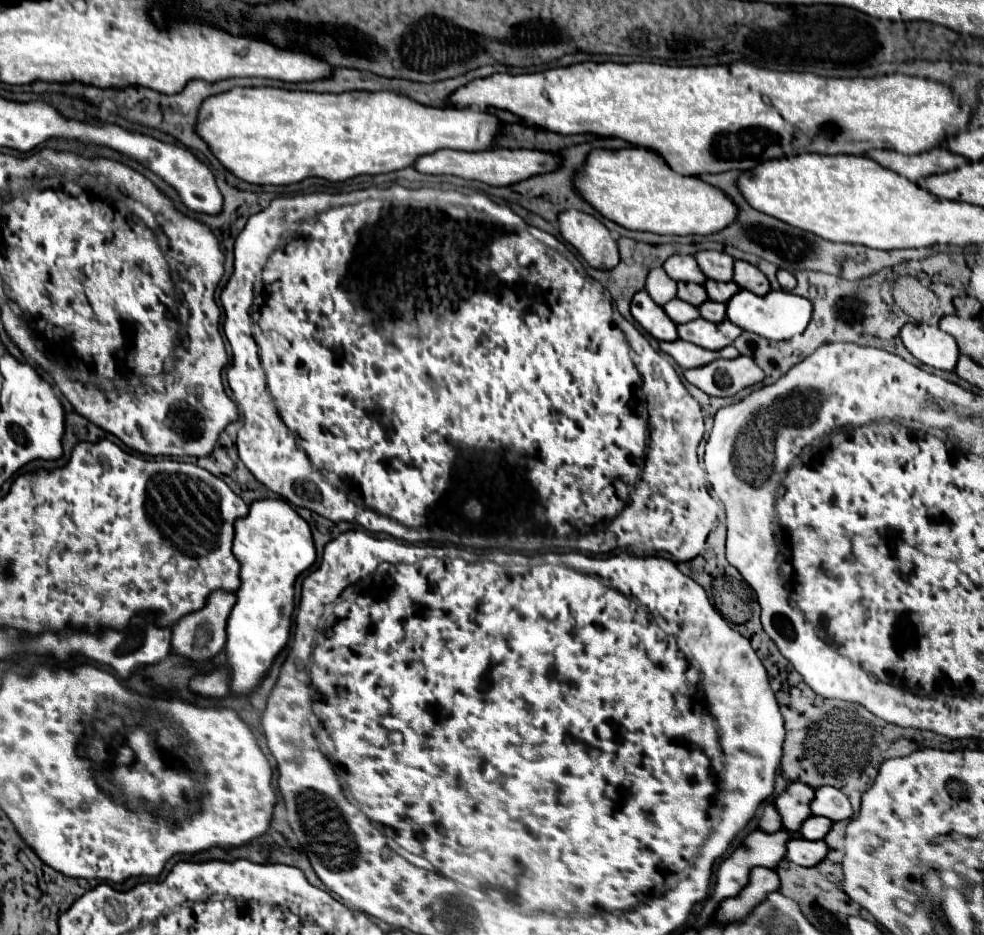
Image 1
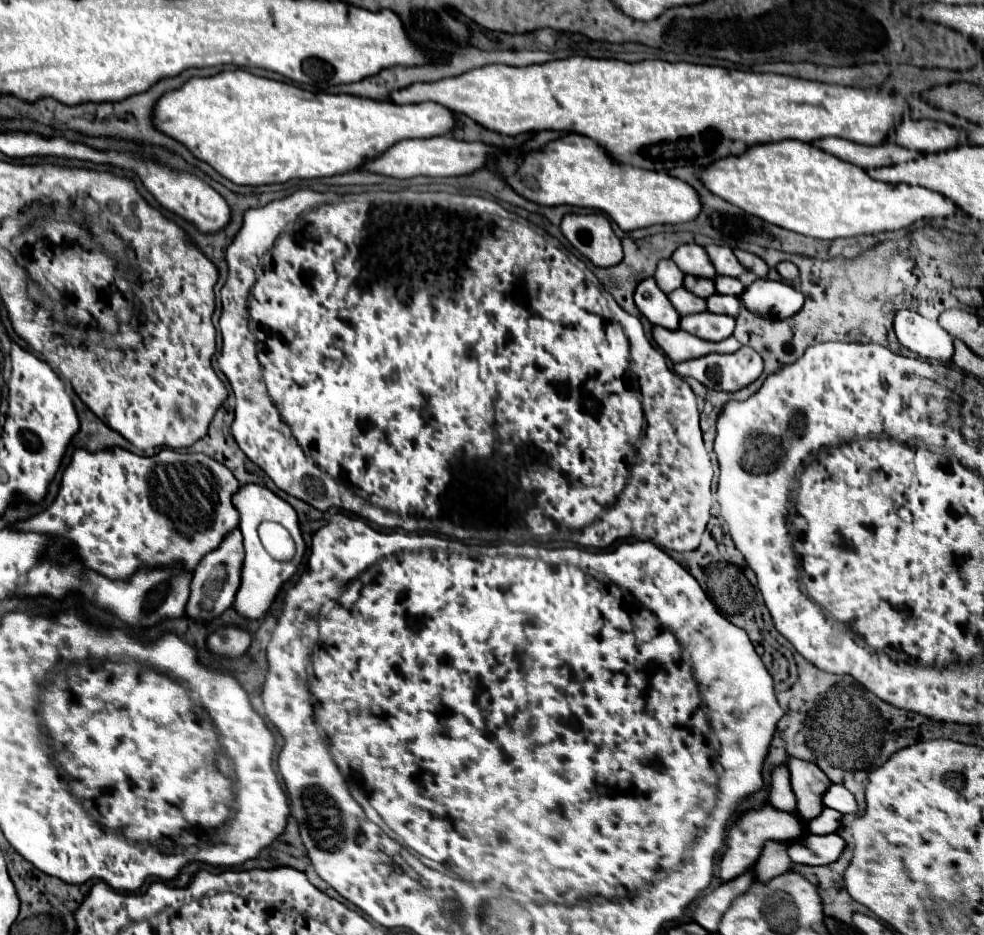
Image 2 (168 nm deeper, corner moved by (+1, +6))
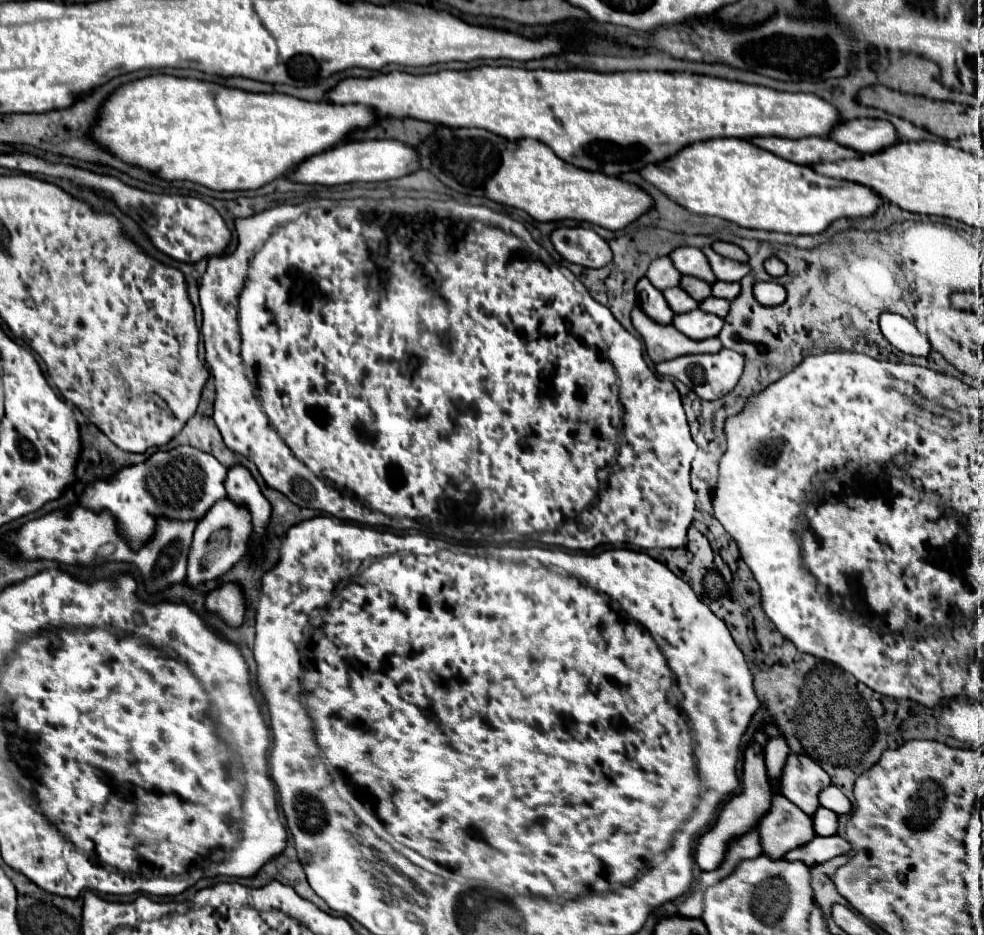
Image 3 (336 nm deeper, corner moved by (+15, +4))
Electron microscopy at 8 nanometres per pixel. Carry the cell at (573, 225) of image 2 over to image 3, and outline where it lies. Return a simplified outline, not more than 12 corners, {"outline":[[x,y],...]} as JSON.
{"outline":[[558,227],[554,249],[582,267],[612,261],[608,243],[592,229]]}

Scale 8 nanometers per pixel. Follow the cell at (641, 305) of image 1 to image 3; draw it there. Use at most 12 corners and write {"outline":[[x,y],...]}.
{"outline":[[646,277],[638,281],[636,291],[648,295],[642,305],[650,319],[668,325],[674,313],[662,291]]}

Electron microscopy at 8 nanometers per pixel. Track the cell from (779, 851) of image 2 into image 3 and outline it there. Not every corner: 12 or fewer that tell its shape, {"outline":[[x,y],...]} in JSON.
{"outline":[[774,795],[758,823],[774,861],[816,837],[812,817]]}

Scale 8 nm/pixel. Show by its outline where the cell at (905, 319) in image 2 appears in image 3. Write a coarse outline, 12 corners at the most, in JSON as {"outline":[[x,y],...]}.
{"outline":[[882,313],[882,335],[902,353],[926,357],[932,347],[914,323]]}

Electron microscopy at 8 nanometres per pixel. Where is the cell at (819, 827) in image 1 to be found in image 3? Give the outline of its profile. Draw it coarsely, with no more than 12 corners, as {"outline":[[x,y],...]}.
{"outline":[[824,807],[812,815],[816,835],[834,835],[838,815]]}

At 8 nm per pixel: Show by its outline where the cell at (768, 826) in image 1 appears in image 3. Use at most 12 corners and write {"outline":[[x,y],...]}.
{"outline":[[784,737],[768,739],[764,761],[768,781],[780,783],[790,749]]}

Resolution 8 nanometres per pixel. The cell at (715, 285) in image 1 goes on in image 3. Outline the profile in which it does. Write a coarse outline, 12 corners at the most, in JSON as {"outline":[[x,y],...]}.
{"outline":[[716,281],[712,295],[732,301],[740,283]]}

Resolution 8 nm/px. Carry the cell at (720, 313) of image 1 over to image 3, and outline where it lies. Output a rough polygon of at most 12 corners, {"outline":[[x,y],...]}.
{"outline":[[708,297],[700,303],[702,311],[726,317],[730,301]]}

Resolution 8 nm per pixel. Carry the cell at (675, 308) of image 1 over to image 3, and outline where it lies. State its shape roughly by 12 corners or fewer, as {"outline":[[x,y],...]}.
{"outline":[[680,287],[666,289],[664,299],[674,313],[698,309],[698,303]]}

